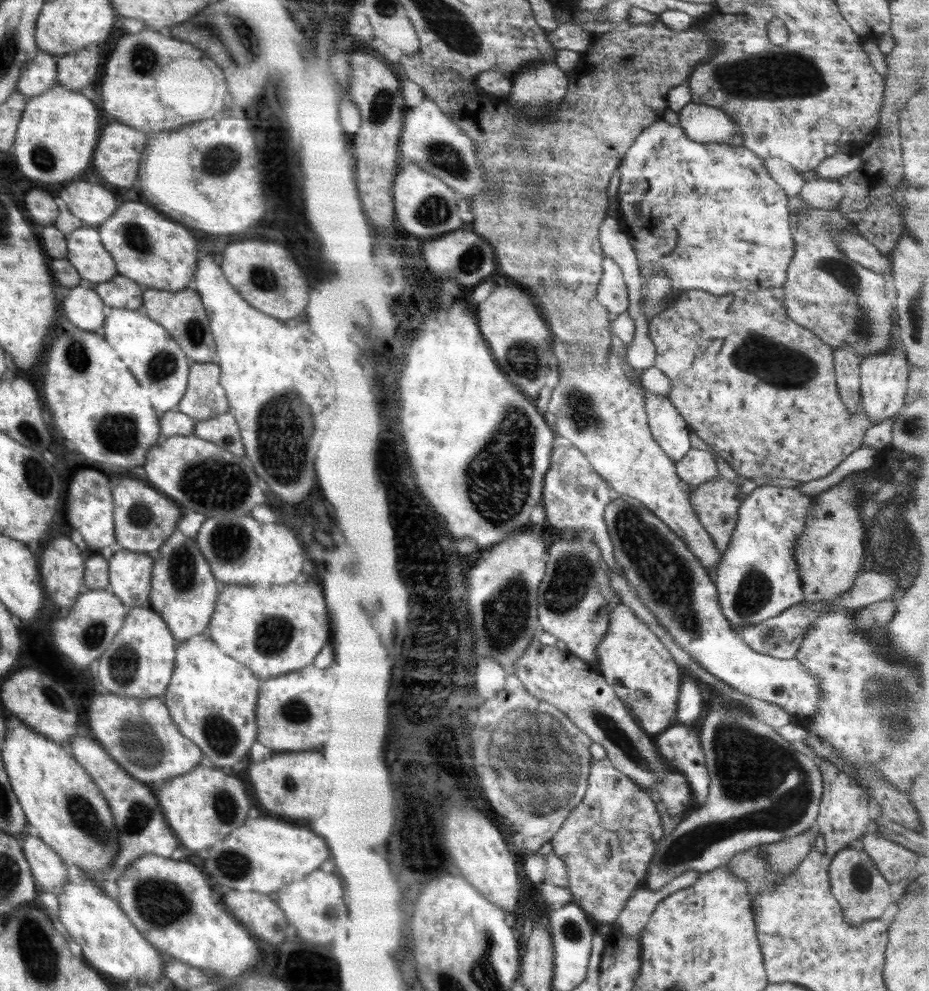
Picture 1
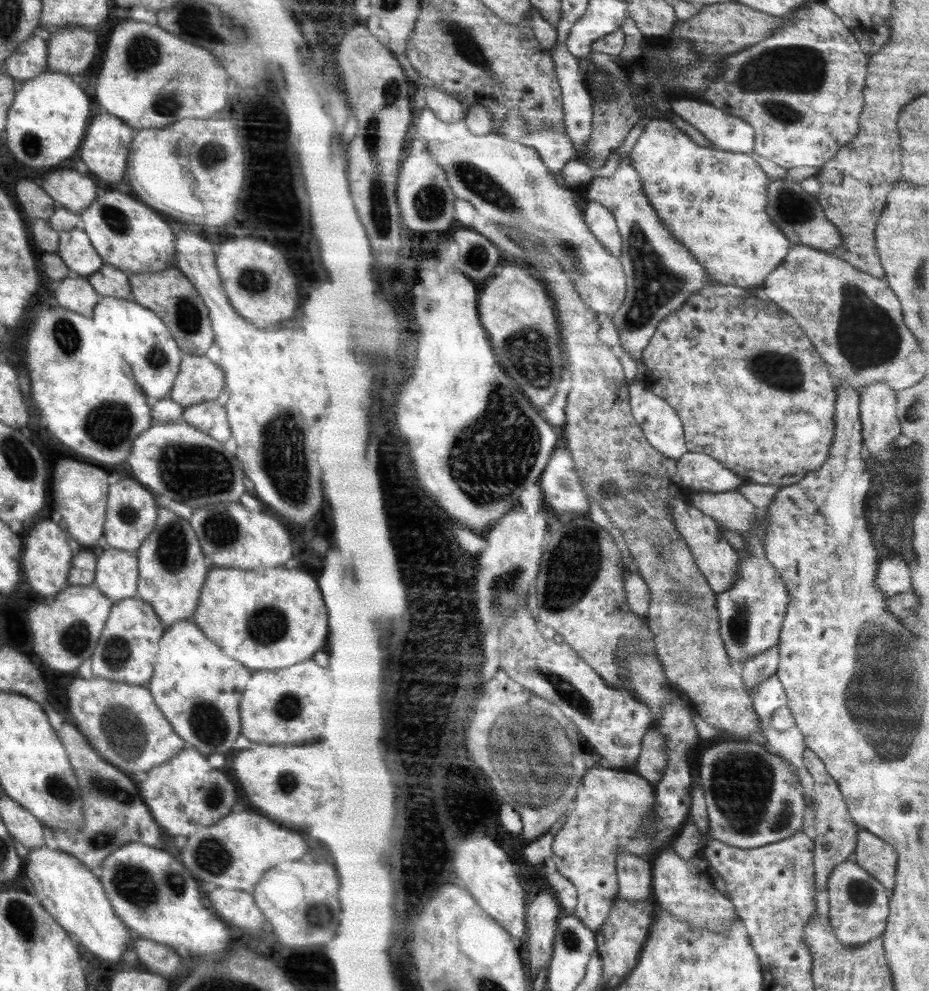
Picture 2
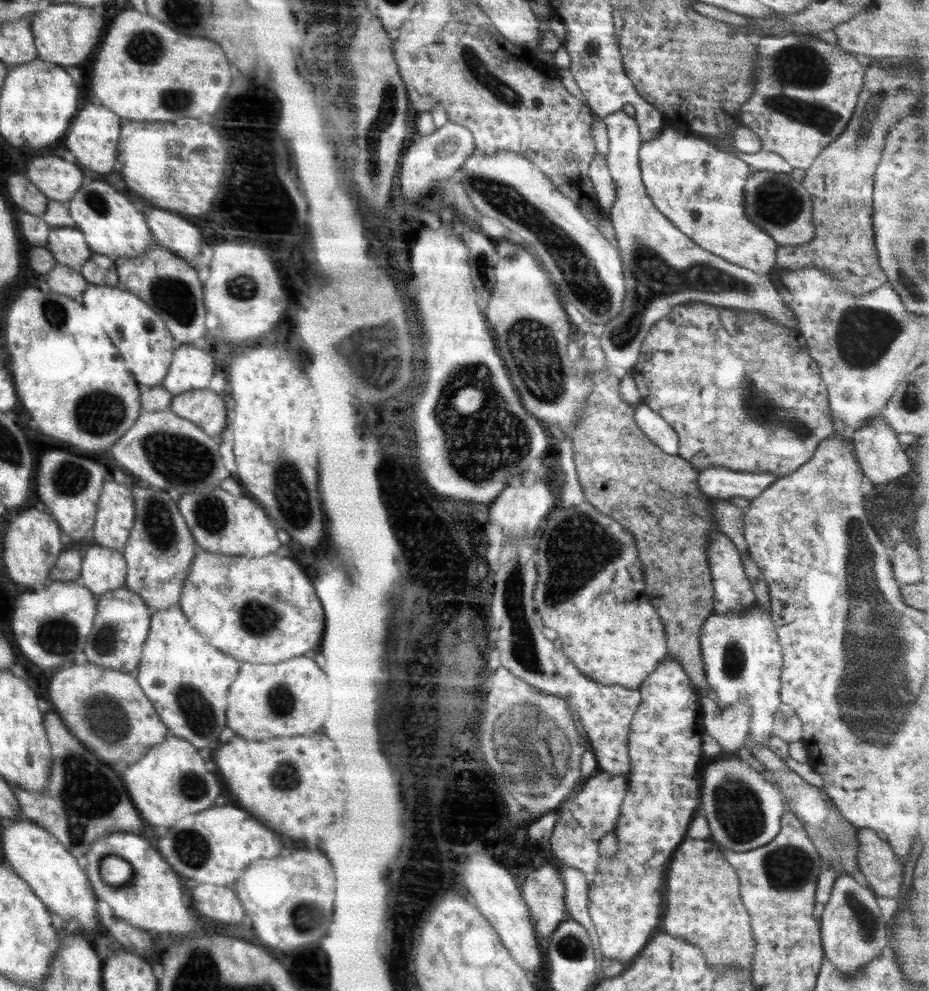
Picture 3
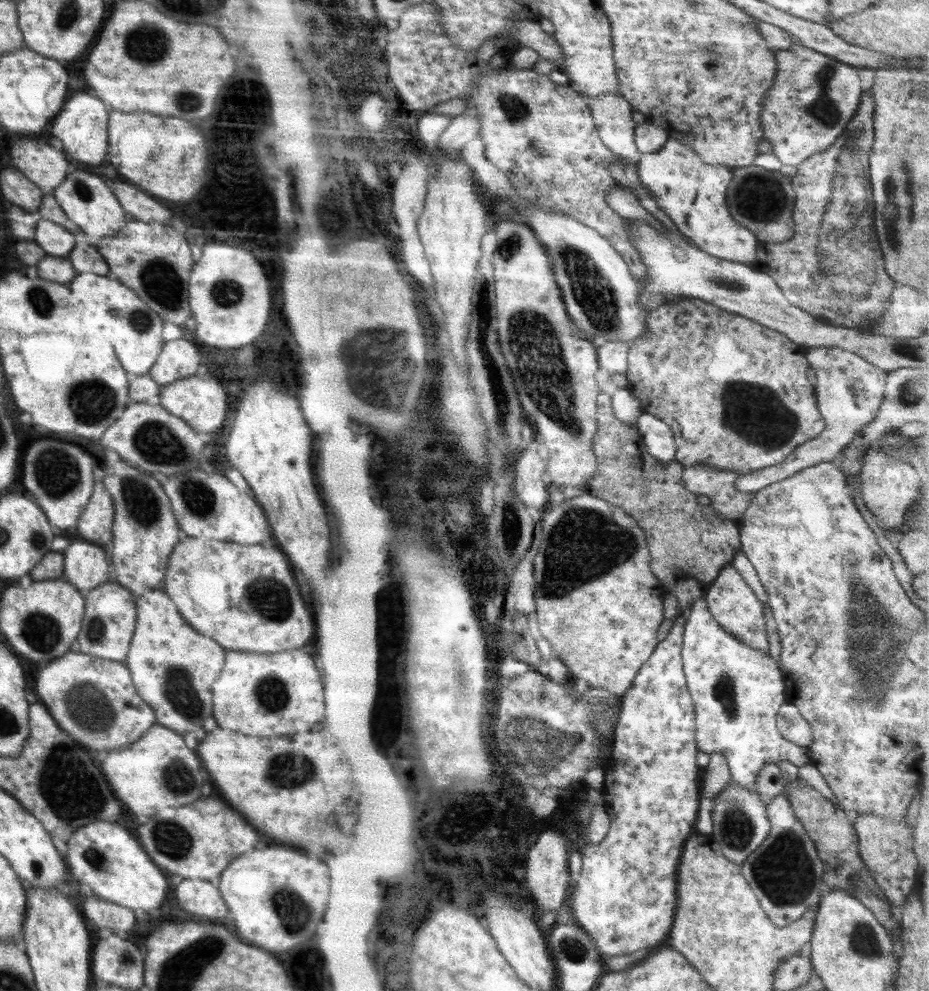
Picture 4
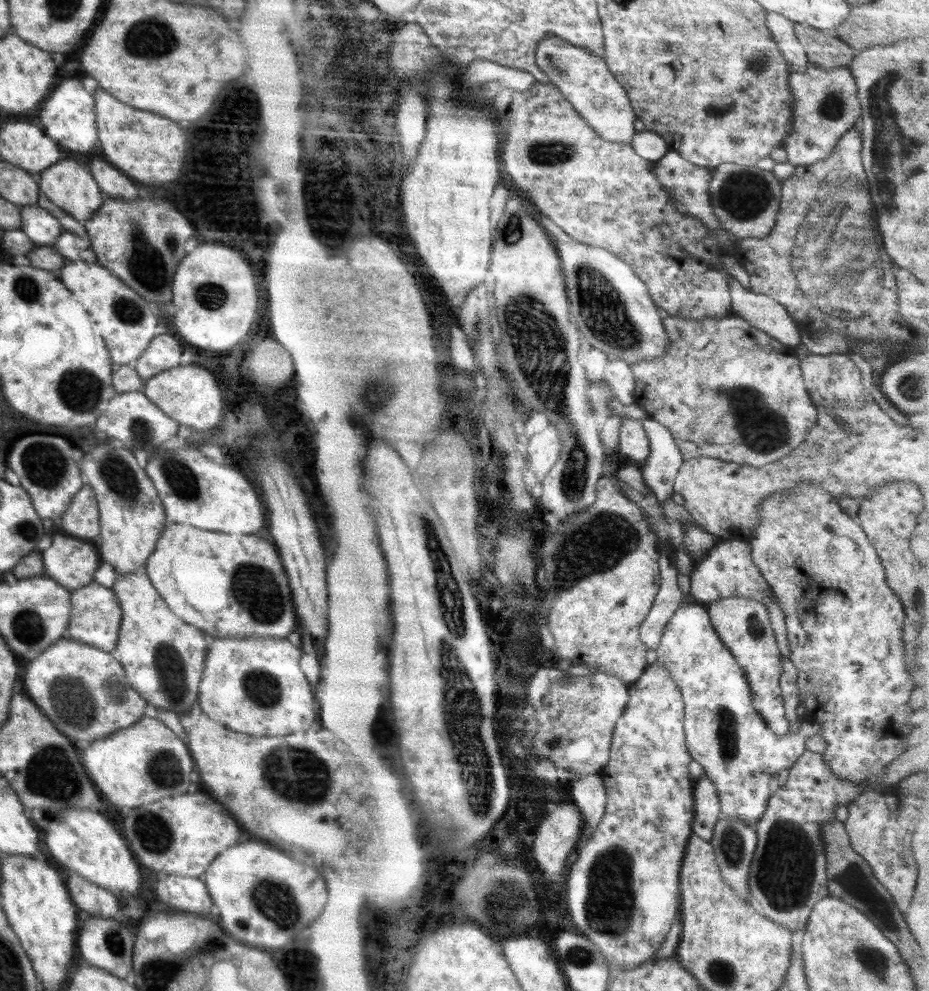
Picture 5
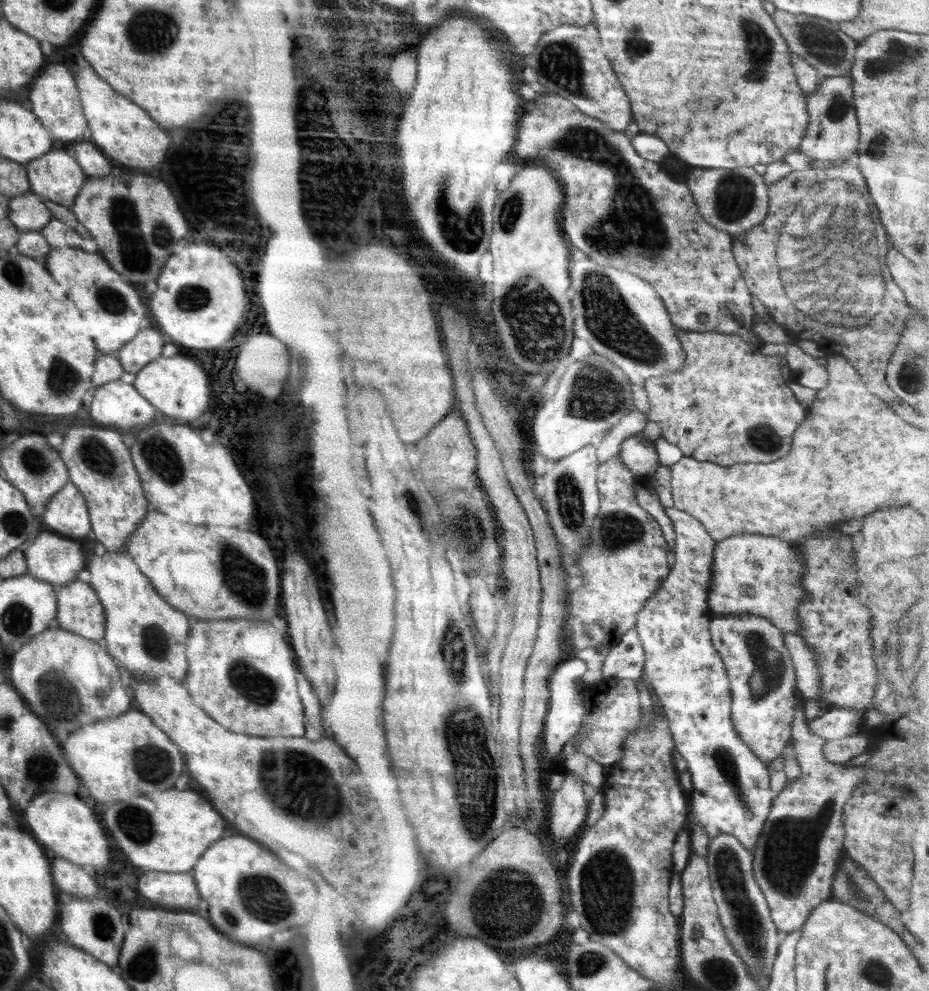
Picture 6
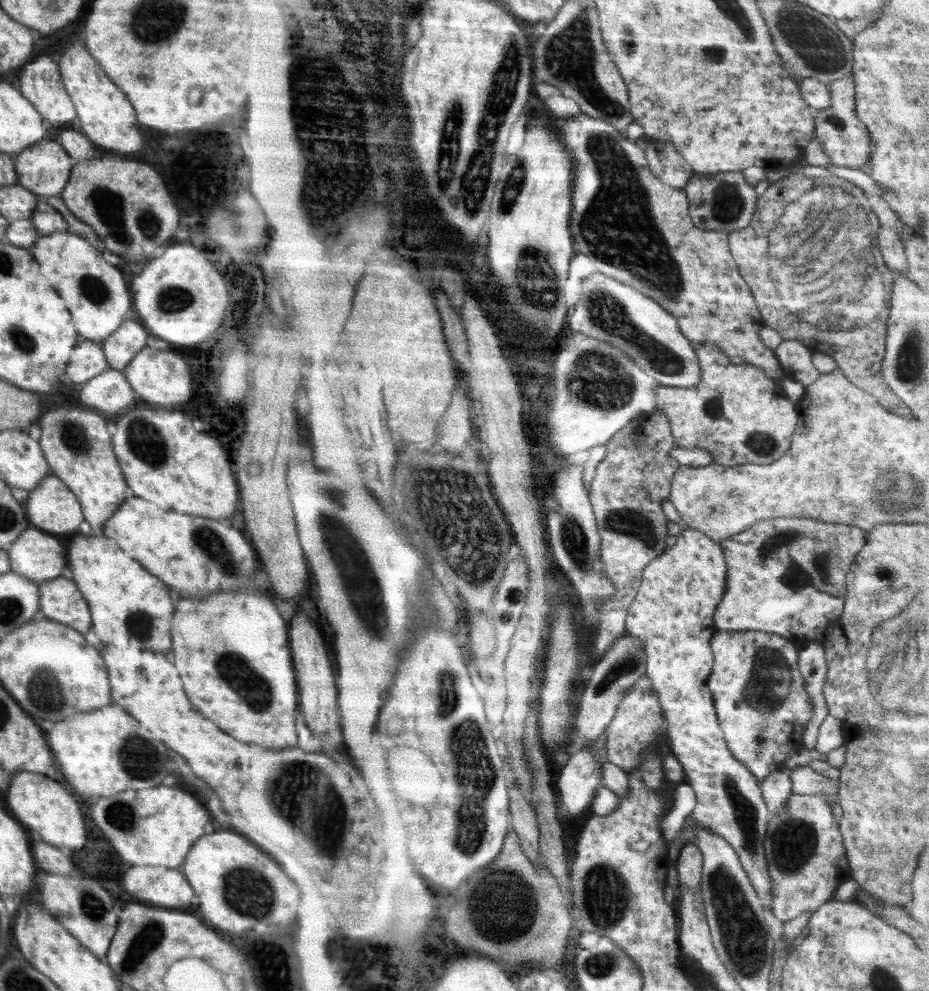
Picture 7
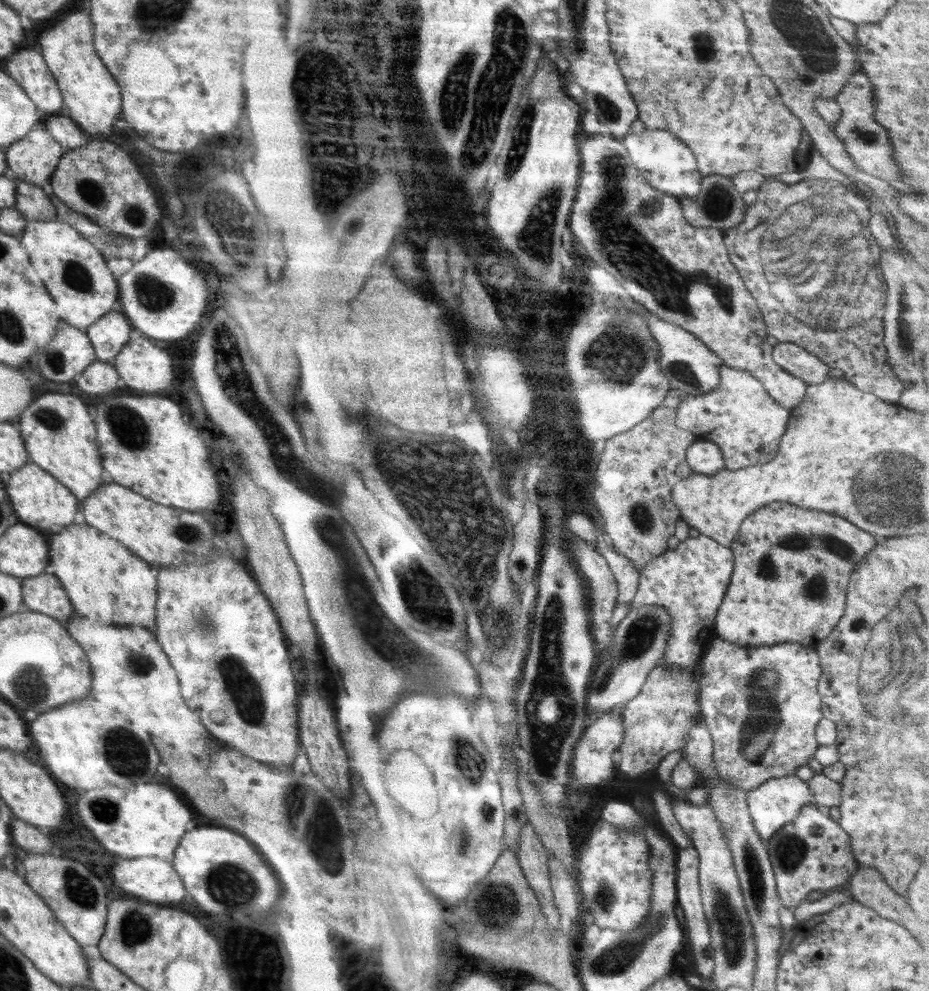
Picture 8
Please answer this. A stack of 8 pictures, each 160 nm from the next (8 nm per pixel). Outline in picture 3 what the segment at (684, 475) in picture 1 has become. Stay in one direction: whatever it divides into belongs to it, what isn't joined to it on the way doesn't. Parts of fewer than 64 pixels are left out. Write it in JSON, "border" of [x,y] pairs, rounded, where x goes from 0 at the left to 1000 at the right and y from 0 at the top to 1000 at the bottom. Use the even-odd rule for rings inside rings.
{"border":[[[762,471],[752,475],[750,487],[758,498],[770,505],[790,501],[808,505],[825,494],[835,483],[830,476],[807,478],[790,476],[781,471]]]}

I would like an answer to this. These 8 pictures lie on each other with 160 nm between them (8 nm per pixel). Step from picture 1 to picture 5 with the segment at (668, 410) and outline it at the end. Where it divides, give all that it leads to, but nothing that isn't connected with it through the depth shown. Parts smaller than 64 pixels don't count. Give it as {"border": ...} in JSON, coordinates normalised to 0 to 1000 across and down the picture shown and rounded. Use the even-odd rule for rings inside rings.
{"border":[[[699,420],[690,424],[690,427],[699,442],[700,460],[690,470],[689,476],[693,486],[705,496],[709,508],[714,510],[728,498],[724,488],[736,461],[723,437],[714,428]]]}

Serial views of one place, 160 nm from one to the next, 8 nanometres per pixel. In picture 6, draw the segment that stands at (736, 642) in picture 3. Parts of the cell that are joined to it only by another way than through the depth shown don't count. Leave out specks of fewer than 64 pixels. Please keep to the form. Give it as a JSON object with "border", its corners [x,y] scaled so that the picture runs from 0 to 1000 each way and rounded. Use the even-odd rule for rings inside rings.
{"border":[[[716,513],[716,518],[722,525],[727,535],[726,561],[728,566],[719,581],[712,587],[710,593],[693,608],[685,621],[684,635],[693,653],[692,678],[700,685],[704,700],[716,716],[719,727],[719,737],[724,743],[727,757],[737,766],[740,778],[746,791],[742,823],[724,854],[726,879],[735,879],[745,863],[744,838],[757,834],[763,846],[781,841],[791,844],[801,856],[808,861],[814,849],[822,836],[830,818],[831,807],[836,803],[829,793],[828,778],[825,772],[813,762],[813,759],[795,744],[788,733],[786,690],[781,674],[773,662],[773,657],[766,650],[763,630],[766,619],[762,609],[763,583],[766,577],[766,566],[770,545],[755,530],[751,524],[740,517]],[[896,713],[885,723],[872,727],[872,740],[885,743],[889,748],[924,741],[922,731],[929,727],[928,720],[917,714]]]}

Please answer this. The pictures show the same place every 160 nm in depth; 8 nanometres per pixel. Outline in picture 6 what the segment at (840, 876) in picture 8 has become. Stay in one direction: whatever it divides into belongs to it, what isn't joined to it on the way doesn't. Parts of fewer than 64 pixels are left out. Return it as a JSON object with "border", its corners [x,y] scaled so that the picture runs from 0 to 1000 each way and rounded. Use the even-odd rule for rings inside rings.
{"border":[[[859,711],[854,718],[851,745],[855,747],[854,756],[862,777],[861,783],[851,790],[846,790],[842,799],[831,807],[829,821],[809,860],[811,885],[823,904],[835,936],[847,942],[862,938],[874,917],[886,908],[893,908],[898,881],[909,864],[906,858],[910,838],[904,823],[909,821],[907,815],[917,798],[931,787],[931,777],[928,774],[889,767],[886,760],[889,747],[885,743],[872,740],[865,725],[864,711]]]}

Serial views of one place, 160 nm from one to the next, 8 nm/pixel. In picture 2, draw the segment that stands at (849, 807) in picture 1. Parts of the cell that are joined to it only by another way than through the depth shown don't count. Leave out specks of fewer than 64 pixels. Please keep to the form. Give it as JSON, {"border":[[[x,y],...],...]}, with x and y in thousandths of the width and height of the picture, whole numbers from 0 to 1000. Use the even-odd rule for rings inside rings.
{"border":[[[867,756],[867,775],[858,778],[864,789],[870,806],[874,808],[874,817],[868,821],[868,836],[876,836],[878,840],[876,859],[877,892],[883,896],[889,896],[892,884],[897,881],[897,876],[913,868],[913,863],[920,860],[922,853],[922,831],[916,826],[912,818],[911,809],[906,807],[906,801],[901,789],[891,781],[888,771],[876,761]]]}

